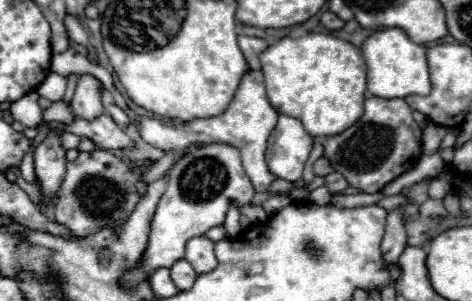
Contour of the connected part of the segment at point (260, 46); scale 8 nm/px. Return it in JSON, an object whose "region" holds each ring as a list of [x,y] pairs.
{"region":[[[238,36],[238,46],[250,66],[250,70],[260,70],[260,54],[268,48],[268,40],[252,38],[252,36]]]}

